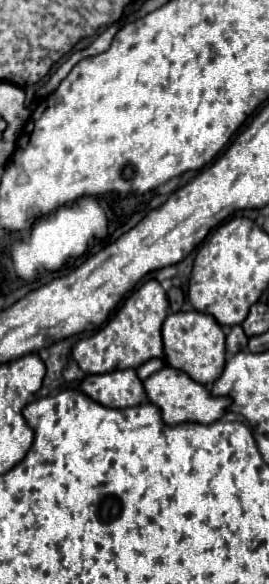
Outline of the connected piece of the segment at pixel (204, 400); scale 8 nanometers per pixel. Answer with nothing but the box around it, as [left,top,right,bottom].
[143,368,229,426]

